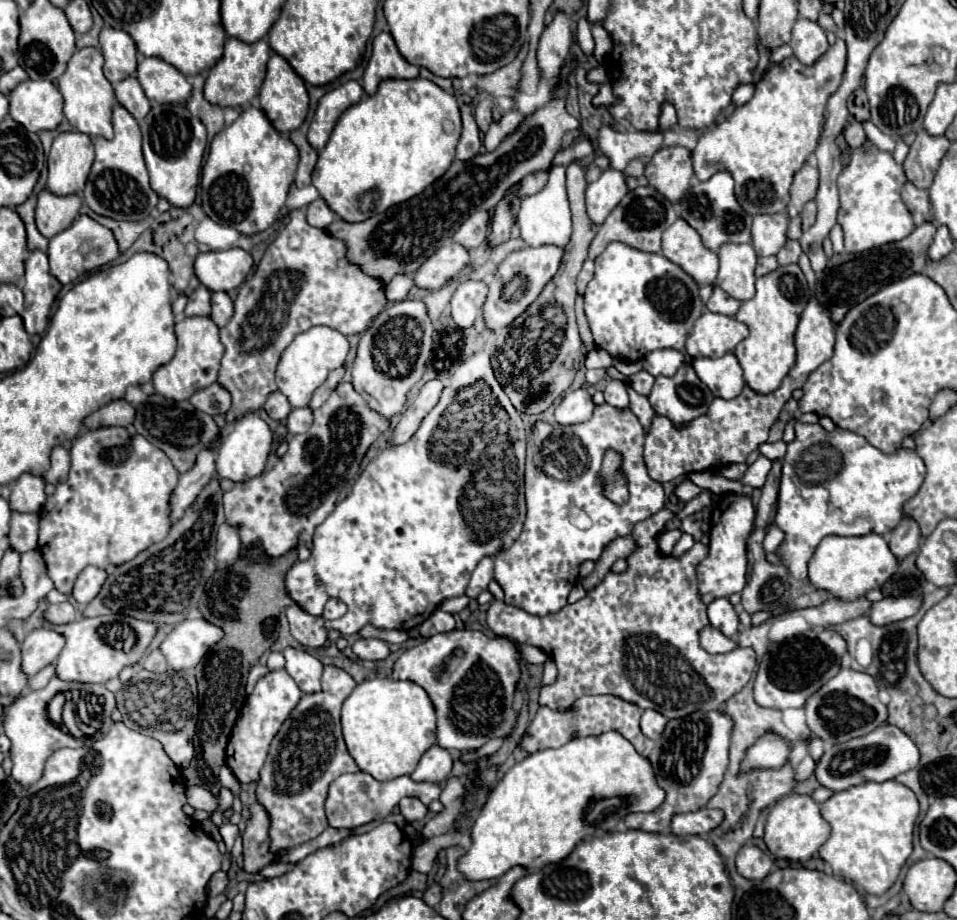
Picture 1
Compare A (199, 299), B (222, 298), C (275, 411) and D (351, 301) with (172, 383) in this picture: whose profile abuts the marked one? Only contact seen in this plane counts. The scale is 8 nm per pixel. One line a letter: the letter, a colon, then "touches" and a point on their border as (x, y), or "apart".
A: touches (196, 315)
B: touches (214, 321)
C: apart
D: touches (222, 355)

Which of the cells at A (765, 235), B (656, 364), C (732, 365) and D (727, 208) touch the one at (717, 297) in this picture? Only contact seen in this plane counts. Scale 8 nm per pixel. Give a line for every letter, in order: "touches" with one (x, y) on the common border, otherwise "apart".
A: apart
B: apart
C: apart
D: apart

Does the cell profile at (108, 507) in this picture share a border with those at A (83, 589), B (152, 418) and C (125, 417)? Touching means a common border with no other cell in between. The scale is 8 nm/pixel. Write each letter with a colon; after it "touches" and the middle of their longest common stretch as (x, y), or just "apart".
A: touches (82, 570)
B: touches (158, 448)
C: touches (108, 426)

